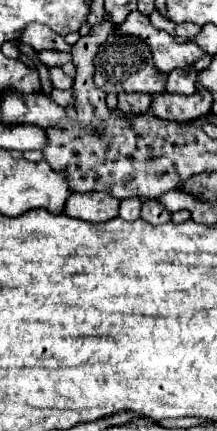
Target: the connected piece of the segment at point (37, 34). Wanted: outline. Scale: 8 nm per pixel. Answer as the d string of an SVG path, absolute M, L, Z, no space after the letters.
M32 23L32 27L26 27L20 41L30 45L34 51L70 51L72 49L64 41L64 37L56 35L50 27L44 27L38 23Z

